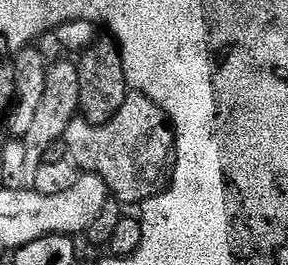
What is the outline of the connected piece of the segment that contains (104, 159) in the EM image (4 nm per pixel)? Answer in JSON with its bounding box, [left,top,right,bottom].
[65,91,174,207]

